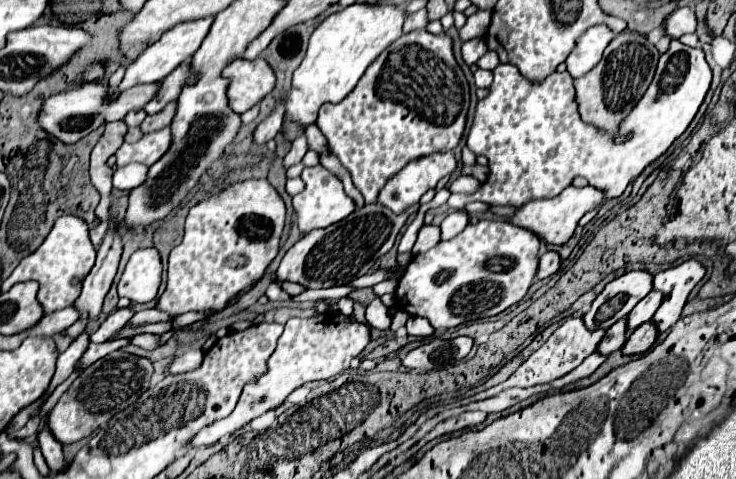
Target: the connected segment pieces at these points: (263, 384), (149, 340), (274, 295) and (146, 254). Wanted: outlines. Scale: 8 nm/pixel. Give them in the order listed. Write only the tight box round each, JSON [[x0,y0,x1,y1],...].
[[191,311,371,447],[130,333,161,350],[265,283,292,301],[117,247,161,303]]

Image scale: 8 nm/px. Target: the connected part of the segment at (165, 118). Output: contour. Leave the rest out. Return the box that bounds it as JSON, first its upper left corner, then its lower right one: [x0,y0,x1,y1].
[141,101,175,135]

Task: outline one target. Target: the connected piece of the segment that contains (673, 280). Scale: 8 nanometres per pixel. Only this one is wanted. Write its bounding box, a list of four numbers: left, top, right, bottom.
[653,259,703,333]

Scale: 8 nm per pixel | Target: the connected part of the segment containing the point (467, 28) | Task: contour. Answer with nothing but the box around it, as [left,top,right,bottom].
[461,9,491,41]

